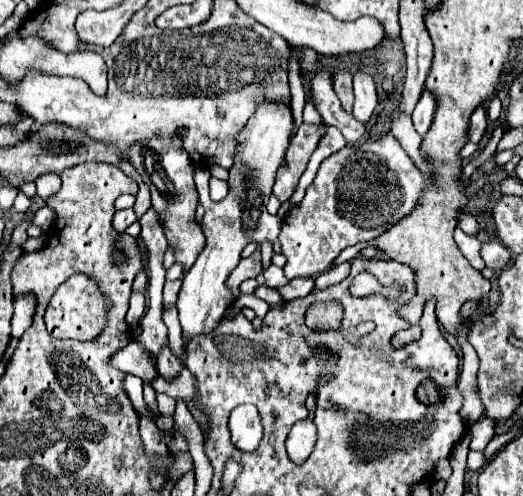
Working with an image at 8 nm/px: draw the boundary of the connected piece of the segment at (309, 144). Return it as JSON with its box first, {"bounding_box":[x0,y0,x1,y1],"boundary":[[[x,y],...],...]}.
{"bounding_box":[273,123,325,203],"boundary":[[[303,123],[297,129],[293,143],[287,149],[285,165],[279,169],[279,175],[277,175],[277,181],[275,181],[275,187],[273,187],[273,193],[281,203],[289,201],[291,195],[295,193],[297,181],[303,175],[307,161],[309,161],[311,153],[317,149],[323,135],[325,135],[325,127],[317,127],[317,125]]]}

